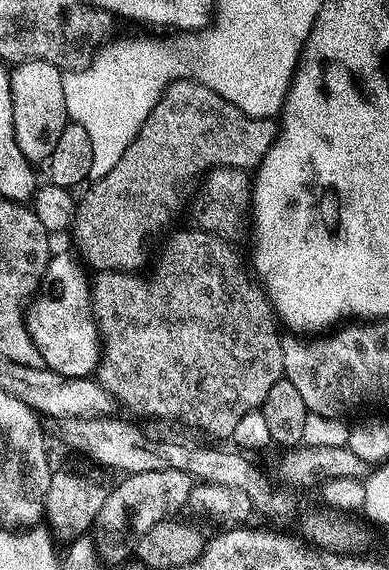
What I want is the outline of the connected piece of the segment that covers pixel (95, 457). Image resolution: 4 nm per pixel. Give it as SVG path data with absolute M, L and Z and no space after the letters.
M121 415L99 418L81 418L81 417L65 417L58 419L57 426L66 443L73 449L78 449L81 453L86 453L93 461L98 461L101 465L107 465L111 469L118 469L121 475L129 475L134 471L138 473L149 471L166 471L167 468L177 468L177 463L161 463L161 455L151 455L149 451L145 451L145 440L149 436L146 429L148 422L146 420L138 420L138 425L133 421L124 421Z

